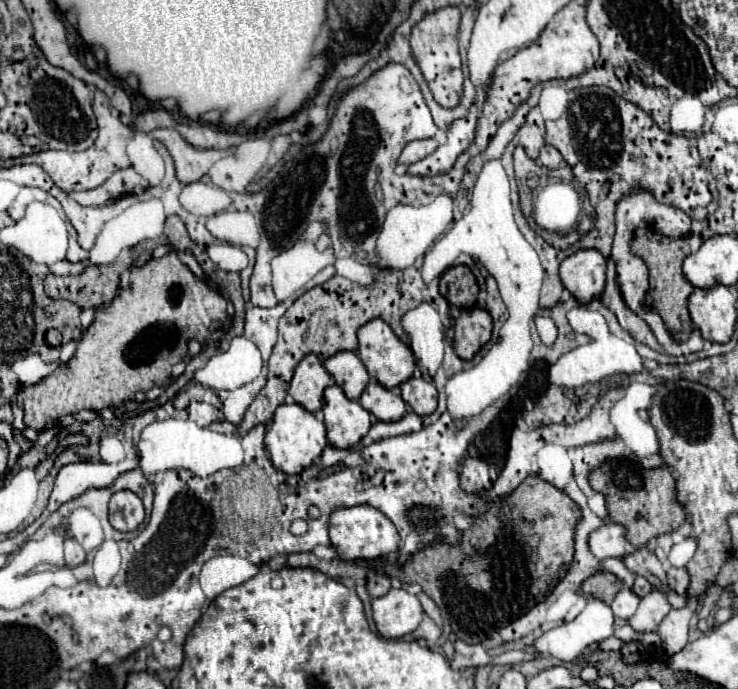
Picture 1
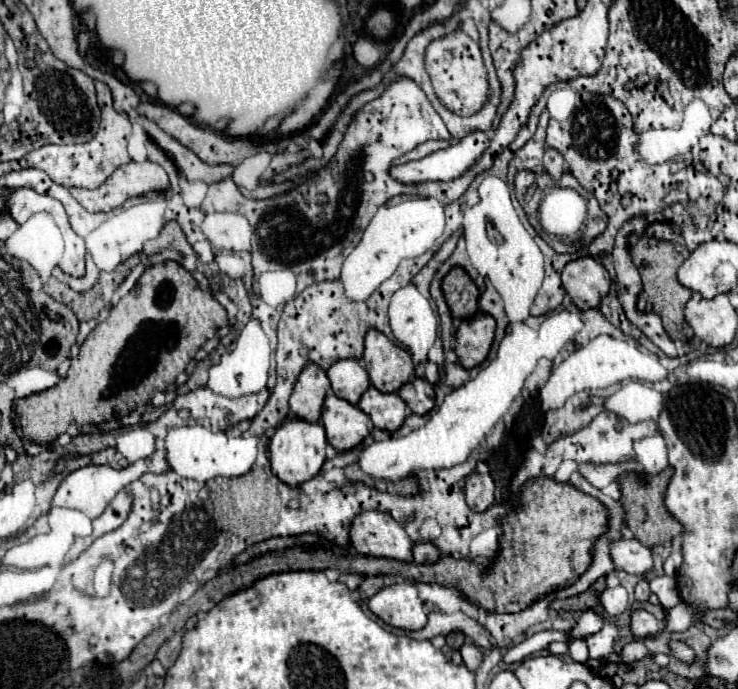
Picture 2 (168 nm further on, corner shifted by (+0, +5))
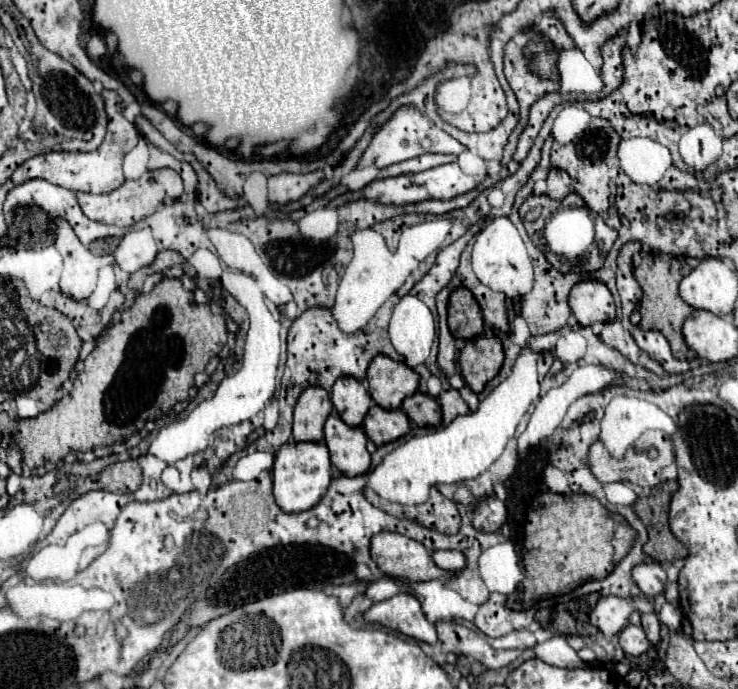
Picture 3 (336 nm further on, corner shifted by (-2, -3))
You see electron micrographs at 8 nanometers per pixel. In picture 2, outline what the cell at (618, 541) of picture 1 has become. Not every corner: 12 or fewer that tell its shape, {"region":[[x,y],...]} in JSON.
{"region":[[635,538],[615,540],[615,568],[645,576],[653,568],[651,550]]}

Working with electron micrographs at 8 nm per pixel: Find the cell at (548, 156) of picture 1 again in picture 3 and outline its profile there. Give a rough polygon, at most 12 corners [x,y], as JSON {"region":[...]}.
{"region":[[549,170],[547,196],[563,200],[571,178],[563,170]]}

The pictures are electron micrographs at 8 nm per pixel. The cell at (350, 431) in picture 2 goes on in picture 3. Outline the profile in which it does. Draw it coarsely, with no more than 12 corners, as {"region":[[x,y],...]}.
{"region":[[335,412],[325,444],[345,476],[371,466],[367,436]]}

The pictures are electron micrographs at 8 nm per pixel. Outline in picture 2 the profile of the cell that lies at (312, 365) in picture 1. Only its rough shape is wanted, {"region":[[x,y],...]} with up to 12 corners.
{"region":[[309,362],[289,398],[291,412],[319,422],[331,382]]}

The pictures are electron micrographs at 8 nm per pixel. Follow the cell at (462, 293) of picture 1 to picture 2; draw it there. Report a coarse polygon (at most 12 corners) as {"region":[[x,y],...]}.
{"region":[[463,268],[441,288],[455,318],[477,314],[479,290]]}

